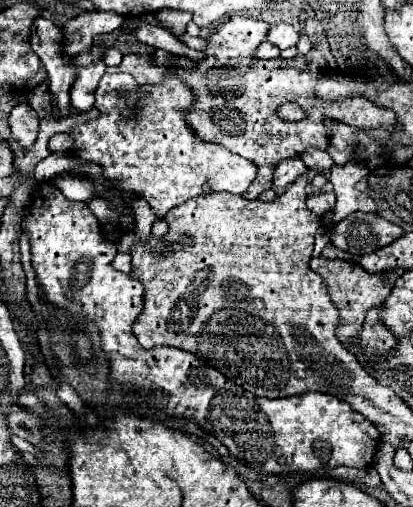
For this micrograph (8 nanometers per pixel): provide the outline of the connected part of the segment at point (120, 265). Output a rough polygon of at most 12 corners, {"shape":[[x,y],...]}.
{"shape":[[116,253],[112,267],[130,273],[130,255]]}

